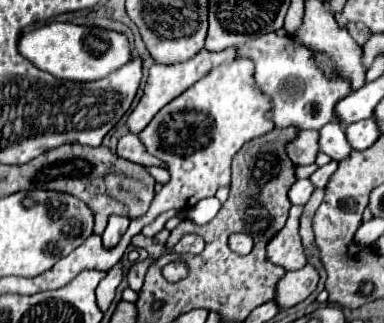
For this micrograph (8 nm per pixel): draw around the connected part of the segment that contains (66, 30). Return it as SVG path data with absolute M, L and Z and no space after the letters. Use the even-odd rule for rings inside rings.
M52 22L22 34L18 50L40 70L56 78L74 82L92 82L106 78L108 74L112 74L130 60L130 44L124 34L102 28L76 26L70 22Z

